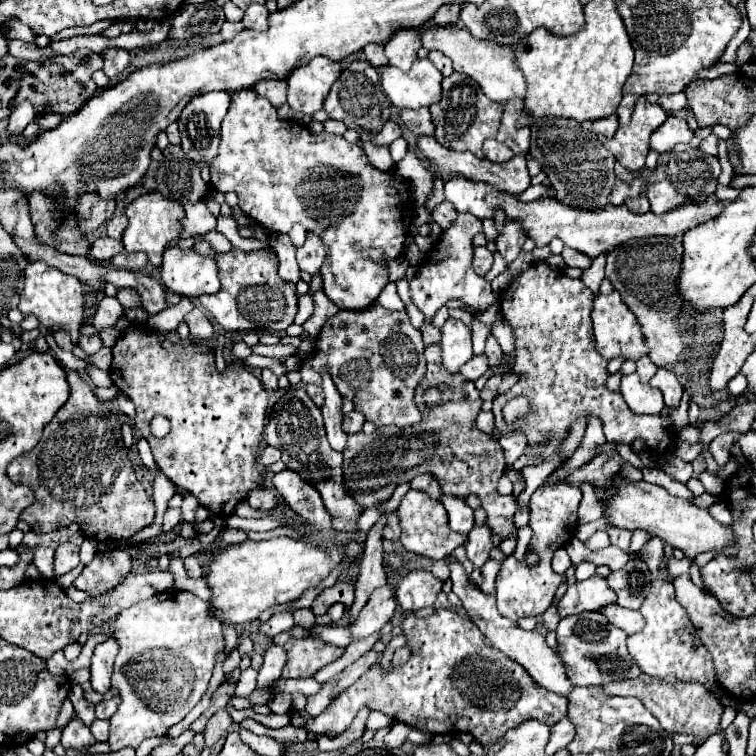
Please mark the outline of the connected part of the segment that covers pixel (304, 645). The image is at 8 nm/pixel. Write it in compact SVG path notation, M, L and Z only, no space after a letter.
M315 637L291 639L285 643L287 665L283 677L311 677L321 667L339 659L343 649L327 645Z

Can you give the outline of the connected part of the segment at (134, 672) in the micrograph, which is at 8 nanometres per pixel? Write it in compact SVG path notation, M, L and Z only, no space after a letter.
M173 589L157 593L145 601L123 609L115 619L113 637L119 641L121 651L115 659L111 687L119 691L121 705L111 717L109 745L113 751L119 751L123 747L137 749L139 743L147 737L167 735L167 729L185 719L185 715L201 701L211 679L215 653L225 647L221 623L209 611L209 603L201 601L193 593Z

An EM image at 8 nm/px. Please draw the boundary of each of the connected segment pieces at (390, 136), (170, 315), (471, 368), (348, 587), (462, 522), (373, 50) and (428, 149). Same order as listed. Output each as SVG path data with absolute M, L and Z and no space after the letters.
M387 121L385 127L379 131L379 135L377 135L371 143L377 145L377 147L389 147L397 137L401 137L401 129L399 129L399 125L393 123L393 121Z
M181 299L175 307L169 307L157 315L149 315L147 319L147 327L155 329L159 333L171 333L177 329L177 325L183 321L183 317L193 309L193 301L191 299Z
M479 355L479 357L473 357L469 363L465 363L465 367L461 367L461 375L469 381L477 381L487 369L489 369L487 357Z
M345 579L345 581L337 581L333 587L329 587L329 589L325 589L315 601L313 601L313 605L311 605L311 611L315 613L315 615L323 615L333 603L343 603L343 605L347 605L347 607L351 607L351 603L353 603L353 585L351 585L351 581L349 579Z
M441 495L441 503L445 505L445 509L449 513L449 527L457 533L469 533L471 527L475 525L473 509L469 505L465 505L465 501L461 497Z
M371 43L371 45L367 45L367 47L363 49L363 55L365 55L365 61L371 63L375 69L387 65L387 57L385 57L385 53L383 53L383 45Z
M417 135L415 137L415 145L419 149L419 153L429 159L433 165L437 165L439 169L447 171L447 173L453 173L453 175L461 175L465 179L471 179L471 181L483 181L487 185L493 185L497 187L499 191L507 191L507 193L519 193L519 191L525 191L529 187L529 179L531 175L527 173L527 161L525 161L525 155L517 155L505 163L493 163L489 159L479 159L475 157L473 153L469 151L451 151L451 149L445 149L443 145L439 145L435 141L435 137L427 137L427 135Z

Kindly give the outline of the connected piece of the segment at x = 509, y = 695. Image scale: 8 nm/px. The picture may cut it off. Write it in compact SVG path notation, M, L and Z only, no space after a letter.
M437 609L433 615L427 617L409 613L403 619L403 635L407 639L407 647L411 649L411 657L405 665L395 667L393 663L389 663L387 667L381 667L381 663L375 661L369 671L365 671L347 691L343 691L321 715L309 719L305 723L305 729L323 731L327 737L335 739L351 725L359 709L369 707L371 711L385 713L393 721L401 721L409 727L433 735L467 731L483 747L491 747L499 743L509 729L515 729L527 719L539 719L547 725L553 725L557 723L557 719L567 715L567 699L561 699L561 695L553 695L551 691L537 689L533 679L519 663L513 663L511 659L501 655L501 651L491 647L477 625L469 617L459 617L453 609Z

